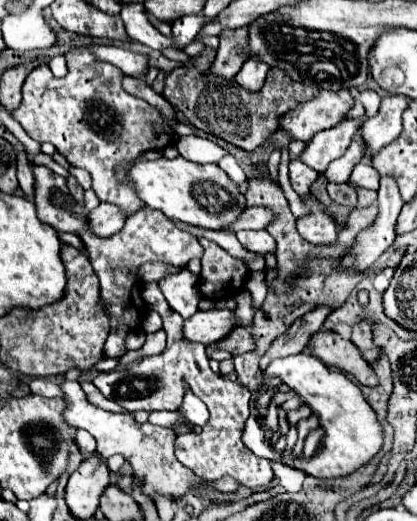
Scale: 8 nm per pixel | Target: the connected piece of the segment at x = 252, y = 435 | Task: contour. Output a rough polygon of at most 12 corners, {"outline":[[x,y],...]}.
{"outline":[[256,394],[250,404],[246,446],[260,458],[284,460],[266,440],[266,430],[258,420]]}

